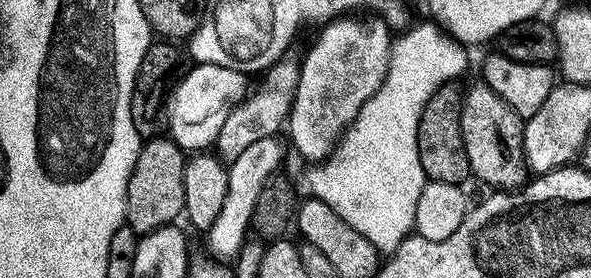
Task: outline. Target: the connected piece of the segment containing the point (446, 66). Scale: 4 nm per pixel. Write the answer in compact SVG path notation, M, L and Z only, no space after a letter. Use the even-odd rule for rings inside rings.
M415 22L399 34L403 34L399 39L397 36L390 48L390 64L379 91L360 109L354 123L343 132L331 154L323 162L311 166L306 175L309 194L334 207L343 221L370 241L379 253L392 253L414 231L416 205L428 181L418 152L420 113L438 88L453 80L450 78L466 67L467 48L451 39L437 23L425 22Z

